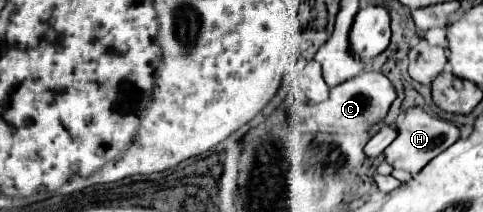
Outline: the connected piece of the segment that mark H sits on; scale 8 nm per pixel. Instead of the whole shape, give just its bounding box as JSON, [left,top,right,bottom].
[383,106,459,174]

